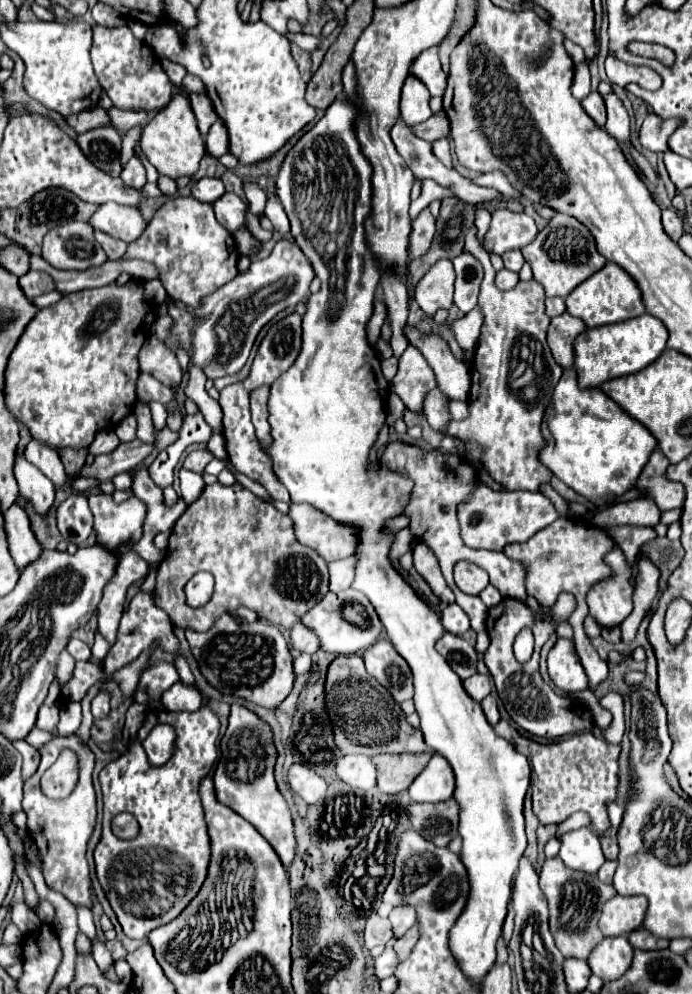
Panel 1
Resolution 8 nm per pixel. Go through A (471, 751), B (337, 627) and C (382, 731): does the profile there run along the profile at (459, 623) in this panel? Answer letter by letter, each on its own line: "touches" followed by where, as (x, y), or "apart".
A: touches (442, 623)
B: apart
C: apart

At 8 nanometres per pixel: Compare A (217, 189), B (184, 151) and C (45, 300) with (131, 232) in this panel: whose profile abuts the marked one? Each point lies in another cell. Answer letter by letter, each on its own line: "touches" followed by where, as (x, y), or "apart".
A: apart
B: apart
C: apart

